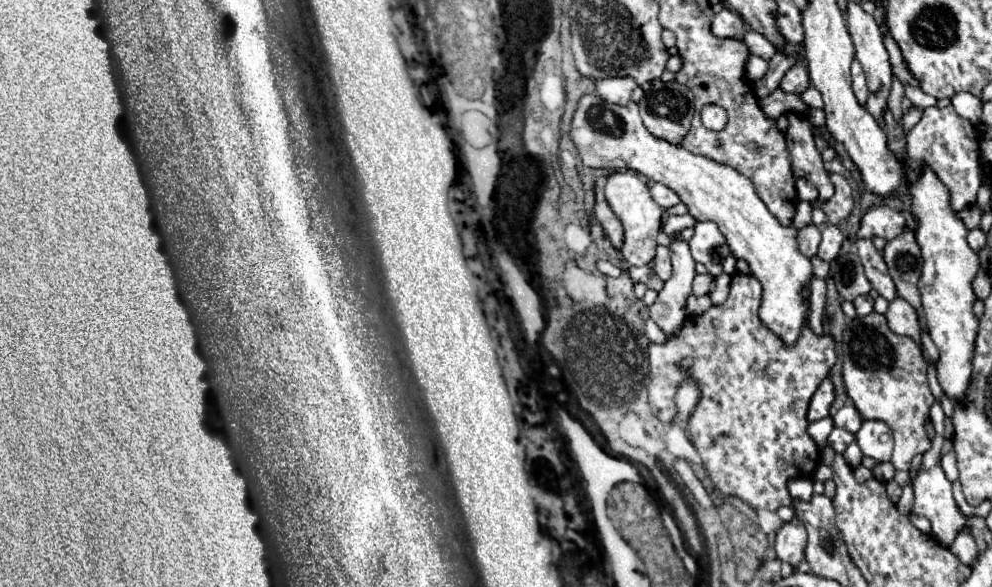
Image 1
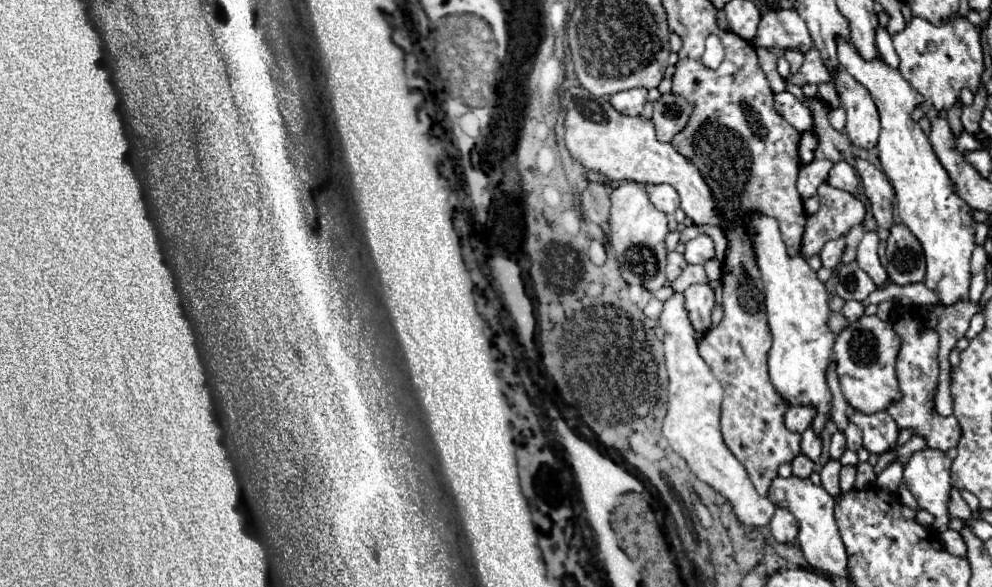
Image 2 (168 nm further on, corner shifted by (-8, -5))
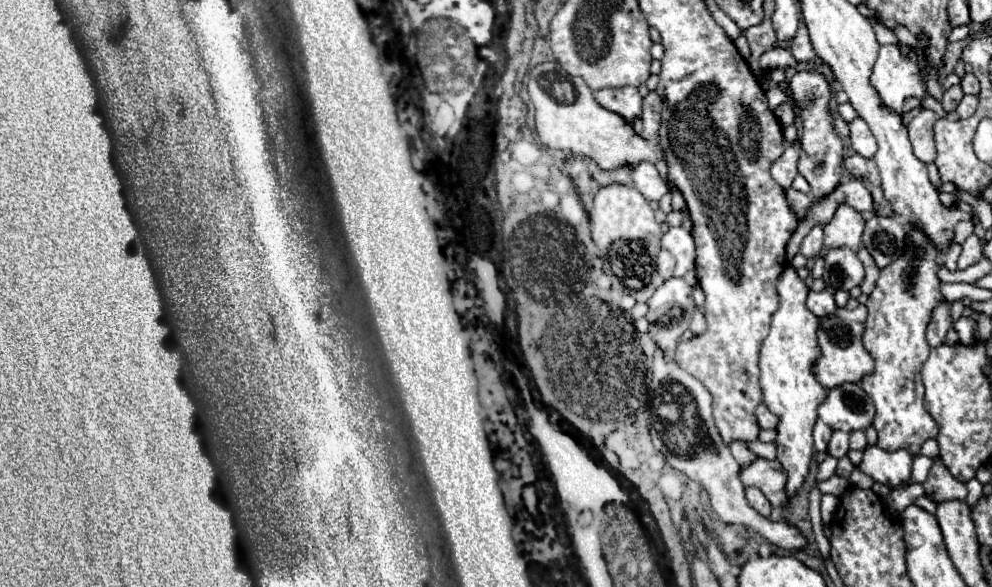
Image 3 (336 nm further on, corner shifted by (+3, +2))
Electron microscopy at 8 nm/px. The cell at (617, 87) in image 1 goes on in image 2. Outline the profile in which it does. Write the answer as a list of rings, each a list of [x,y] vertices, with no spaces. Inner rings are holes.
[[[633,88],[627,92],[617,92],[611,96],[611,106],[627,116],[639,116],[643,112],[643,104],[647,100],[645,88]]]

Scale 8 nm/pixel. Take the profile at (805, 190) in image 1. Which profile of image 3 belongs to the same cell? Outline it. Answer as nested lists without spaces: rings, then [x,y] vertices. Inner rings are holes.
[[[790,145],[784,149],[784,153],[772,163],[772,177],[784,187],[788,189],[794,181],[794,177],[798,175],[798,147]]]

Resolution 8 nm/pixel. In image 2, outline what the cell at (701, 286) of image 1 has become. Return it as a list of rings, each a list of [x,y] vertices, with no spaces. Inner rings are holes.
[[[693,284],[685,290],[685,306],[695,330],[705,332],[711,326],[711,310],[715,306],[715,292],[709,284]]]

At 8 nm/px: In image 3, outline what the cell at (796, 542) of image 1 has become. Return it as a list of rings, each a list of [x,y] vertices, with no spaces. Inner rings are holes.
[[[746,487],[744,493],[746,493],[746,501],[748,501],[750,507],[754,507],[760,515],[770,515],[772,505],[770,505],[770,501],[764,497],[764,493],[762,493],[760,489],[756,489],[756,487]]]

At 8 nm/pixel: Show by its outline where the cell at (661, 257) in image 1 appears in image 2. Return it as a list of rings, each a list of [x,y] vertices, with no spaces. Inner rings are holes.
[[[671,252],[671,254],[667,256],[667,280],[673,282],[673,280],[681,274],[681,270],[683,270],[685,264],[687,264],[687,262],[685,262],[685,258],[683,258],[681,254]]]

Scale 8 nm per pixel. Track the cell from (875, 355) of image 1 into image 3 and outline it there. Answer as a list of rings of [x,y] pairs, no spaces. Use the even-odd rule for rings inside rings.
[[[858,305],[856,309],[838,307],[832,315],[826,315],[820,319],[818,327],[818,347],[820,357],[812,365],[812,373],[818,379],[818,383],[826,389],[838,387],[838,383],[858,383],[866,371],[874,371],[874,359],[866,355],[866,349],[862,347],[862,327],[866,321],[866,307]]]

